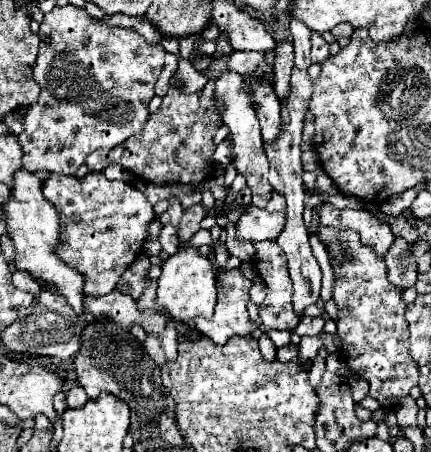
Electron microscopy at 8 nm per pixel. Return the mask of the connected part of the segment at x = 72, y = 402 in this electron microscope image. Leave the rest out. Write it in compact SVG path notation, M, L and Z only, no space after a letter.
M80 385L72 387L68 393L66 393L66 403L70 409L78 409L78 407L84 407L84 403L88 401L88 395L84 393L84 389Z

